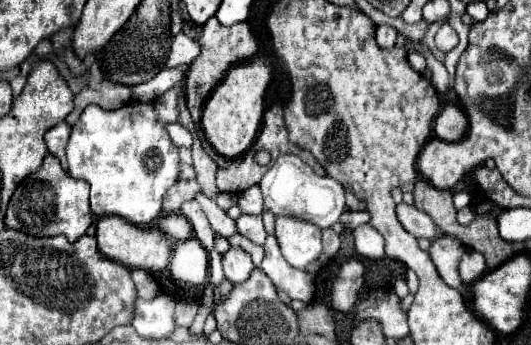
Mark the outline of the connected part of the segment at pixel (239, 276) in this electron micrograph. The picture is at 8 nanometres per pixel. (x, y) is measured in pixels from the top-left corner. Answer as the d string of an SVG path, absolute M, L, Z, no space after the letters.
M230 247L228 253L224 253L224 275L234 285L246 281L250 277L252 269L254 269L254 265L252 265L250 257L242 249Z

